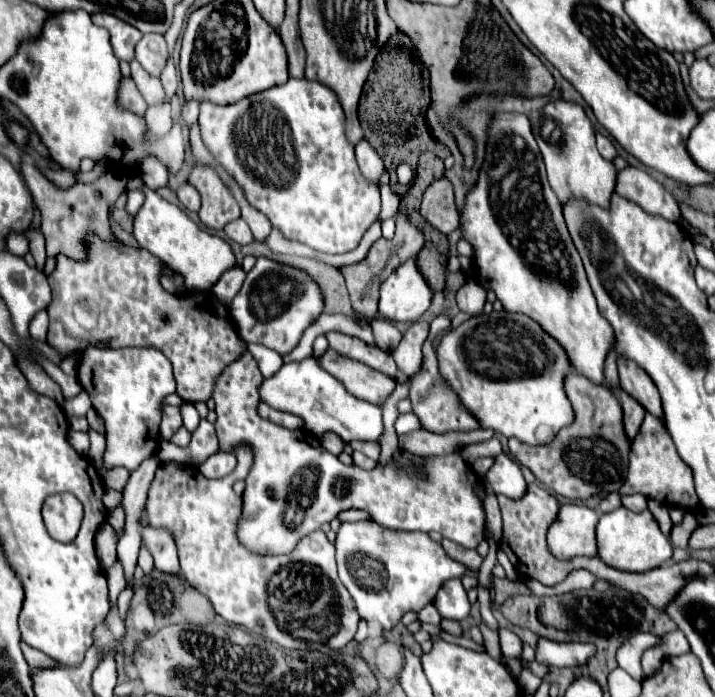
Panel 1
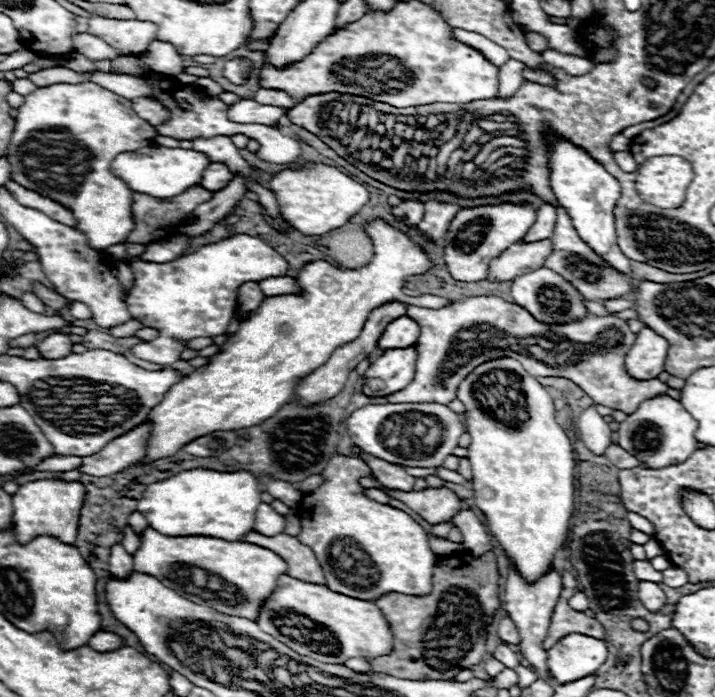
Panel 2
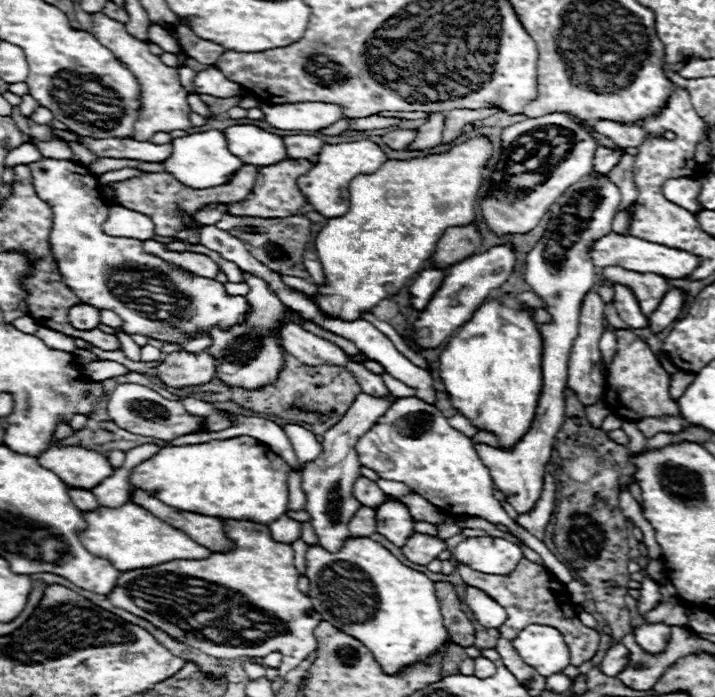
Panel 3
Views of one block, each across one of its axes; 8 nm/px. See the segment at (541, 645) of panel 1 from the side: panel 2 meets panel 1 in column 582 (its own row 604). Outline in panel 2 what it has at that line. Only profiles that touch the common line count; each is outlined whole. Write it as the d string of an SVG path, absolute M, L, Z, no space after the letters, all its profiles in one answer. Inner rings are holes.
M640 580L638 582L638 598L650 612L658 612L666 604L666 594L662 592L660 584L656 584L656 582Z

